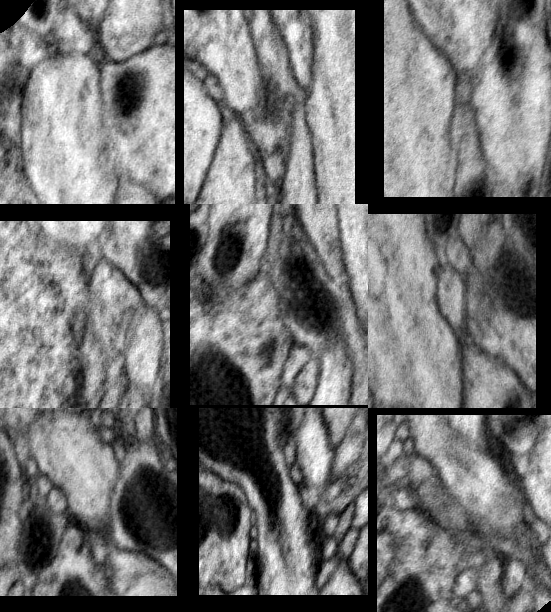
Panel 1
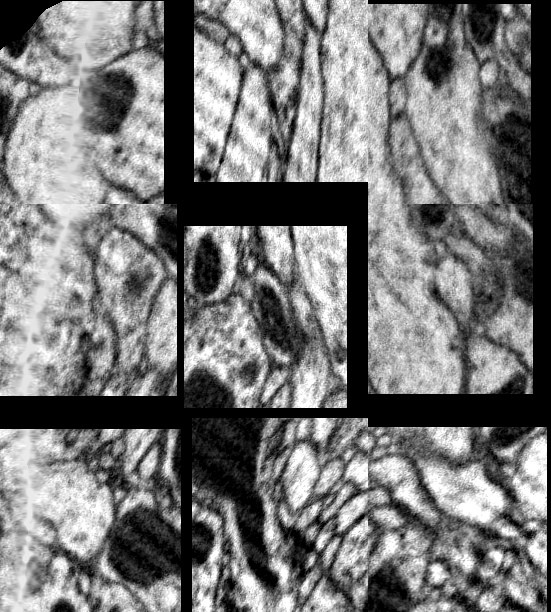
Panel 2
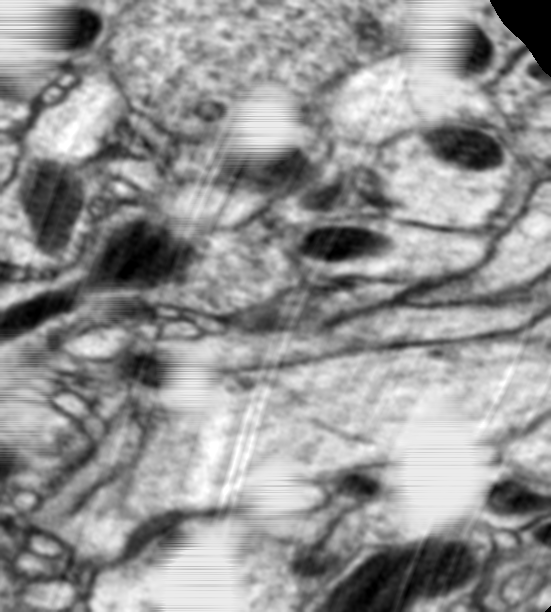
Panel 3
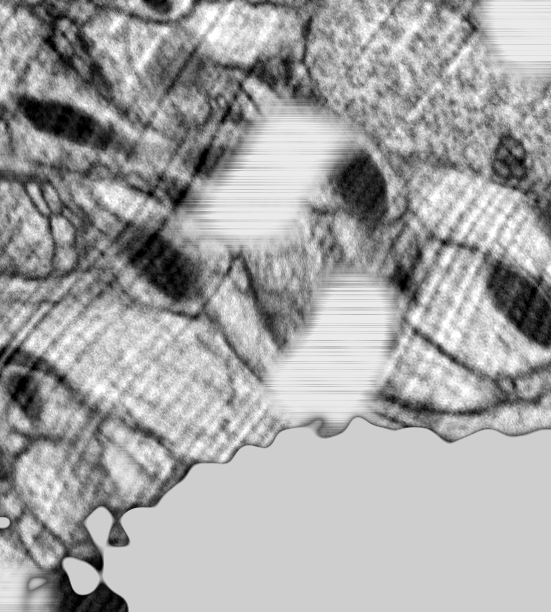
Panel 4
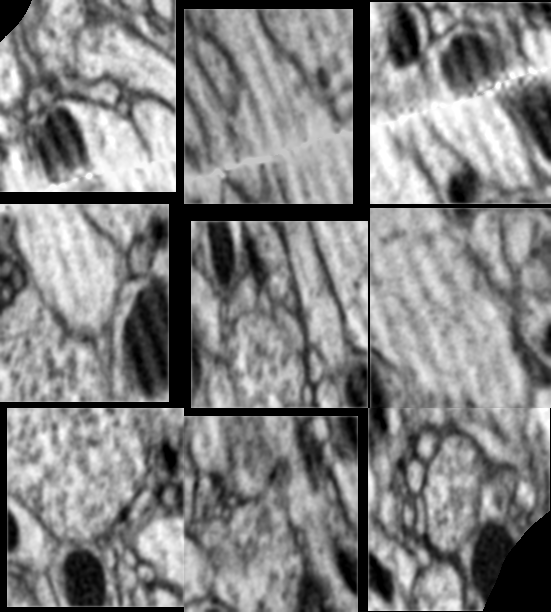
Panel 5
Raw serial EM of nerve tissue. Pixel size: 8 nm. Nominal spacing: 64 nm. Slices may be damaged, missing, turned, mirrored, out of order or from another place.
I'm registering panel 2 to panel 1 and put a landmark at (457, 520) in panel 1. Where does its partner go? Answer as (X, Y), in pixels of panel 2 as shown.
(434, 513)

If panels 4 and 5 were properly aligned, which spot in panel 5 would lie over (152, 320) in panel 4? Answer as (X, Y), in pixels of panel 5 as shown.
(398, 352)

